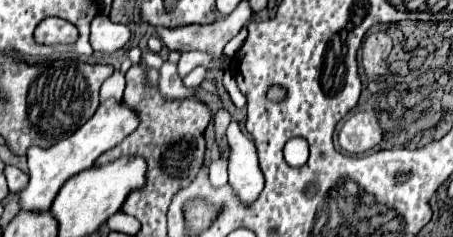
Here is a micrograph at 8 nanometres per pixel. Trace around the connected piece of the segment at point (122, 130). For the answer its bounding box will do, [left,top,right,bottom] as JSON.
[20,99,138,211]

